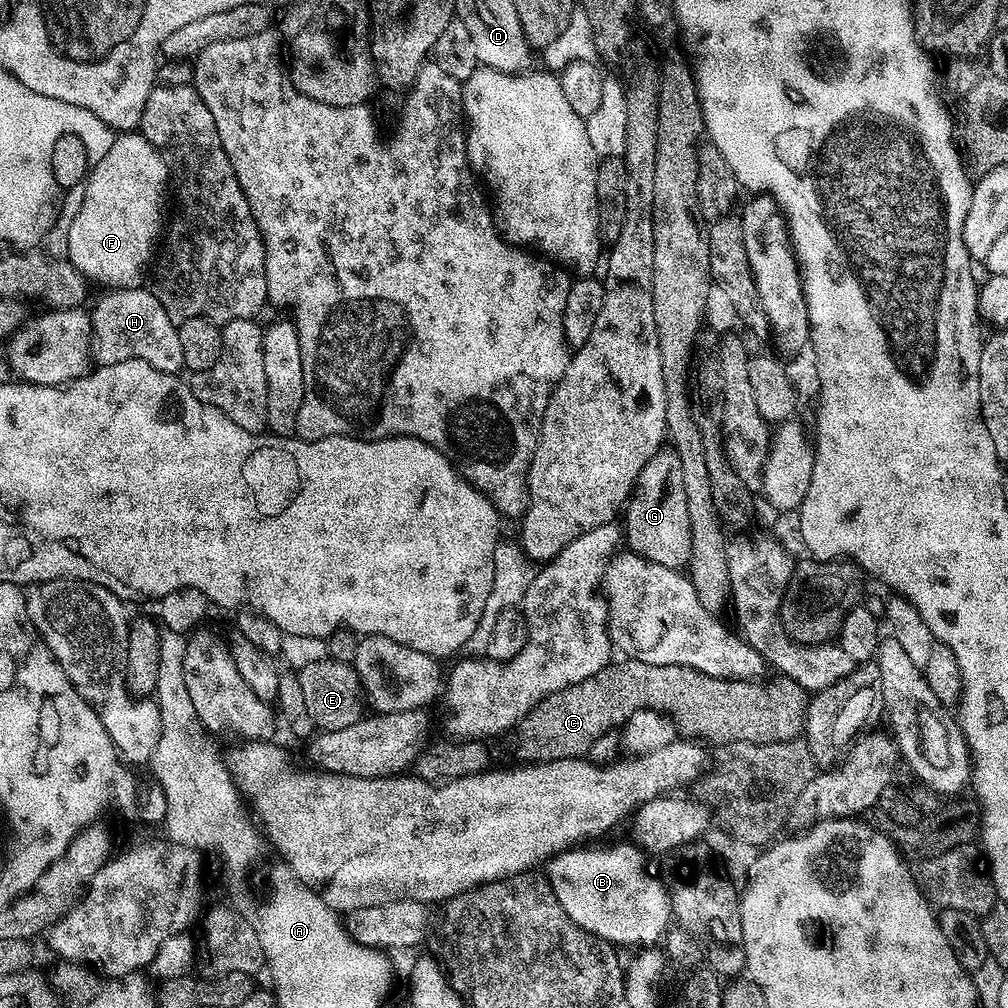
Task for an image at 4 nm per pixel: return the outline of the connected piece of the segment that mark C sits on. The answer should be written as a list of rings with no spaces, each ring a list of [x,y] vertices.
[[[631,658],[622,662],[618,666],[609,664],[586,681],[547,695],[518,725],[517,733],[521,734],[524,746],[548,746],[548,756],[555,760],[577,759],[587,755],[598,738],[623,727],[629,718],[644,708],[671,716],[681,737],[707,743],[765,744],[794,740],[805,731],[806,691],[802,685],[787,678],[772,680],[763,688],[763,683],[755,680],[718,679],[693,667],[651,666]]]

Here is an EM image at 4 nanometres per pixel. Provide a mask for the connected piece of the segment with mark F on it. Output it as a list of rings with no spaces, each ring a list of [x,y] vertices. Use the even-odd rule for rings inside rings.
[[[120,134],[117,135],[116,141],[112,145],[109,151],[107,151],[106,156],[102,158],[97,164],[91,165],[90,171],[86,177],[86,183],[83,185],[82,193],[84,192],[84,197],[80,200],[80,209],[76,212],[76,217],[68,224],[68,252],[66,252],[67,259],[71,260],[72,264],[87,276],[89,281],[95,282],[96,280],[100,284],[108,284],[109,289],[113,288],[130,288],[137,283],[136,280],[140,276],[140,271],[149,264],[153,259],[154,253],[158,248],[158,241],[162,236],[162,229],[166,224],[166,216],[164,220],[164,188],[169,187],[170,177],[168,175],[168,165],[164,163],[162,157],[160,157],[160,151],[155,148],[154,145],[150,143],[145,136],[139,134]]]

